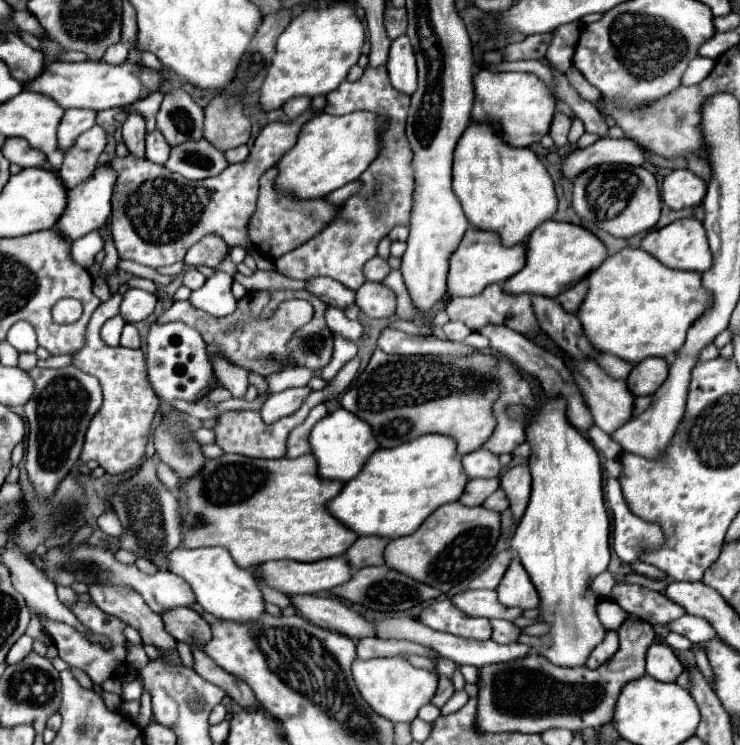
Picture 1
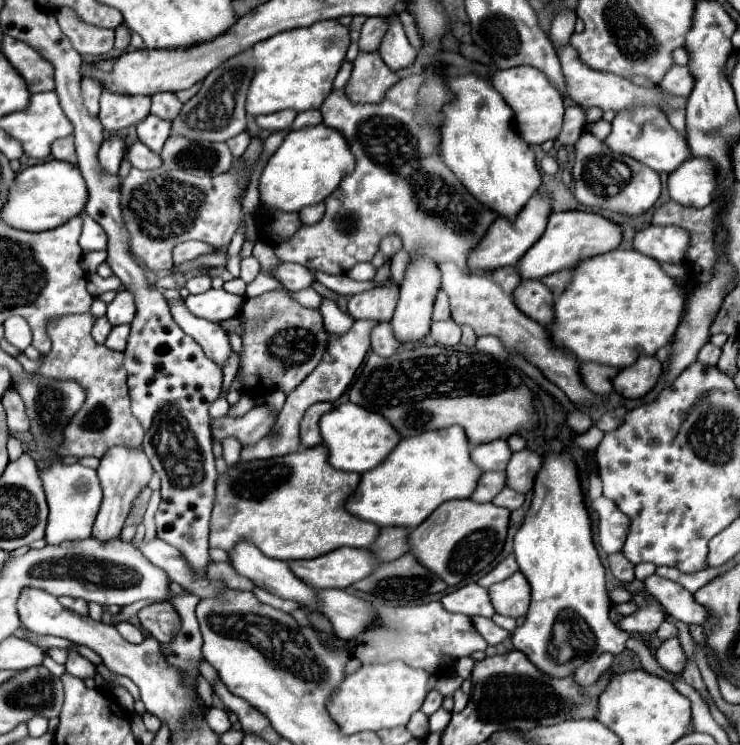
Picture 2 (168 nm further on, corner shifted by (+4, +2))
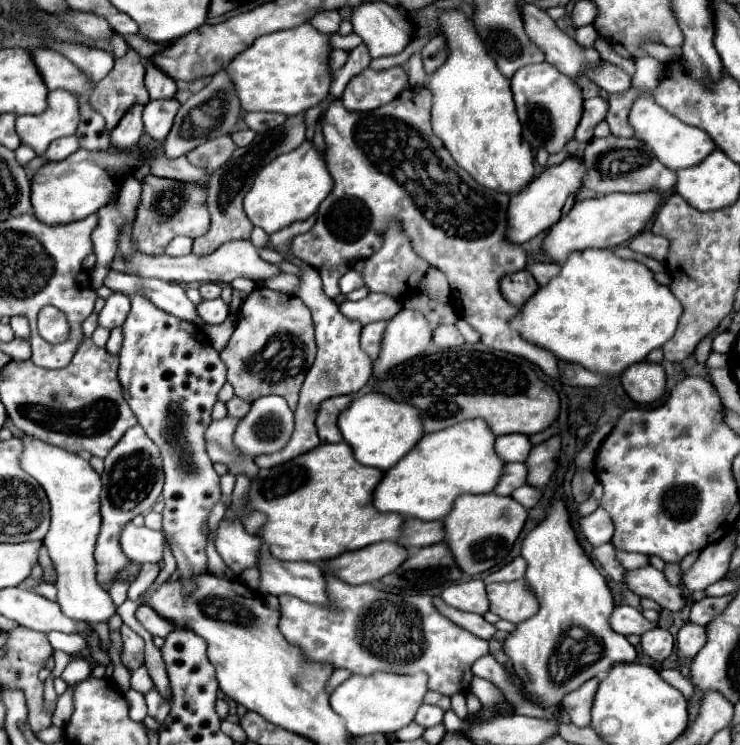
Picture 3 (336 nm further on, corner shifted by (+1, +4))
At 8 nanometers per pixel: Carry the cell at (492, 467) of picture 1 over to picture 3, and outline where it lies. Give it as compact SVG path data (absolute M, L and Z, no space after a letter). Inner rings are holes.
M500 435L496 439L496 453L504 463L524 461L530 449L532 449L532 443L530 443L530 437L526 435Z

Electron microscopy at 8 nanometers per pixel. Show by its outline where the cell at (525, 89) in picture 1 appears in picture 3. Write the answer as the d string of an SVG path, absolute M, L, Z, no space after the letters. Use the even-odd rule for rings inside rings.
M538 63L516 71L512 77L512 93L518 119L522 123L522 135L532 149L542 147L554 155L562 151L570 139L574 139L576 123L580 123L580 115L584 111L584 99L578 83L572 83L572 79L560 75L560 71L556 71L550 63Z

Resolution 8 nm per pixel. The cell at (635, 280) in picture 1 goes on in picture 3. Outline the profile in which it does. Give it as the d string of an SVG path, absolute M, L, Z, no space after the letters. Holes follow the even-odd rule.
M586 249L574 251L562 265L560 275L540 287L528 303L520 307L520 313L510 319L510 327L518 331L526 341L548 349L560 361L578 363L588 371L600 375L622 375L630 365L640 363L652 349L662 347L676 331L682 315L680 301L672 291L654 281L648 267L638 261L626 261L616 257L610 249Z

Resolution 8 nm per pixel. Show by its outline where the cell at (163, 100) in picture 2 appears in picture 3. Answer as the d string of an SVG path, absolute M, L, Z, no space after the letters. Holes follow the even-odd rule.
M146 59L144 65L146 65L144 83L146 83L146 87L148 87L150 99L172 99L172 97L176 95L176 83L174 83L174 79L168 77L166 73L162 73L162 71L152 63L152 59Z

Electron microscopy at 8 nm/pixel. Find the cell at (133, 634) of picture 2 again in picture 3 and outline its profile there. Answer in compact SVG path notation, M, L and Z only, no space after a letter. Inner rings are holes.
M122 625L120 629L124 651L122 651L122 665L128 671L136 671L144 665L144 639L136 635L128 625Z

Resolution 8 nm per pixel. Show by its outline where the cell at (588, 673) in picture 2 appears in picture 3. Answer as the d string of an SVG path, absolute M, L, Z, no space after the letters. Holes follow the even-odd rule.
M590 679L580 689L572 691L564 697L562 707L568 711L570 721L576 727L588 727L590 725L590 707L592 707L592 699L594 699L596 689L598 689L598 679Z

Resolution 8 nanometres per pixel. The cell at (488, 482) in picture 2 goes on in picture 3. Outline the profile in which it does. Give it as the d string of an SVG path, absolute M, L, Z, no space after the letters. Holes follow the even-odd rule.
M506 463L502 479L496 485L494 493L496 495L512 495L512 491L516 487L526 483L526 477L528 477L528 467L524 467L524 463Z

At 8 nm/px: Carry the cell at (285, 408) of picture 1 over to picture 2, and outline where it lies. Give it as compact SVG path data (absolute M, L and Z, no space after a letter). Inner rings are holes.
M255 405L249 413L239 419L221 417L213 421L213 439L221 441L223 437L237 437L241 445L253 445L261 437L271 433L271 427L277 419L277 411L271 405Z

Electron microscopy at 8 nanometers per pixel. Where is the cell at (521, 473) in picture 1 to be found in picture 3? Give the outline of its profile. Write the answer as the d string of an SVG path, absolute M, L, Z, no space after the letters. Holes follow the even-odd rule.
M554 435L548 441L532 447L528 465L528 485L546 487L552 473L556 471L556 459L560 455L560 437Z

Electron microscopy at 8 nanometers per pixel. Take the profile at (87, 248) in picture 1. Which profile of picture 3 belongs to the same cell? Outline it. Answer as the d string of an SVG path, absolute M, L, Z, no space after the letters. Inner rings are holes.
M132 175L122 181L118 199L112 207L102 207L98 211L98 227L92 233L96 267L92 271L92 287L102 287L104 277L108 275L108 265L116 255L118 237L124 225L134 223L136 207L140 203L140 181Z

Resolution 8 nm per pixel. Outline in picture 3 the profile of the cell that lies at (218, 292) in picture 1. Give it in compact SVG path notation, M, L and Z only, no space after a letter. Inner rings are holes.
M212 299L212 301L202 301L198 305L200 317L204 323L224 323L228 317L228 305L222 299Z

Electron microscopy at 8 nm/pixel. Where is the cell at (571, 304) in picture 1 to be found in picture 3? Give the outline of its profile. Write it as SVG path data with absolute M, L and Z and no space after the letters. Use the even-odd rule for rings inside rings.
M532 263L526 269L532 273L532 277L538 281L540 287L544 287L552 277L556 277L560 273L558 263Z

